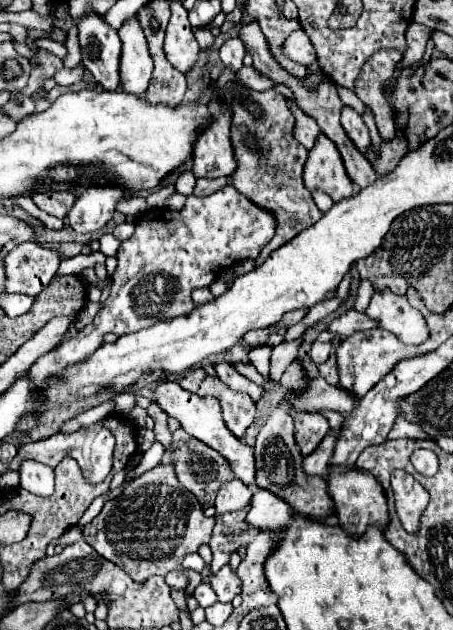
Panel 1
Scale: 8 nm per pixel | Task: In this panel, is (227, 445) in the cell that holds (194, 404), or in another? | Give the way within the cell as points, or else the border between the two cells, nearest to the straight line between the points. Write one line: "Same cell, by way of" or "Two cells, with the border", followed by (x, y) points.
Same cell, by way of (204, 411)

